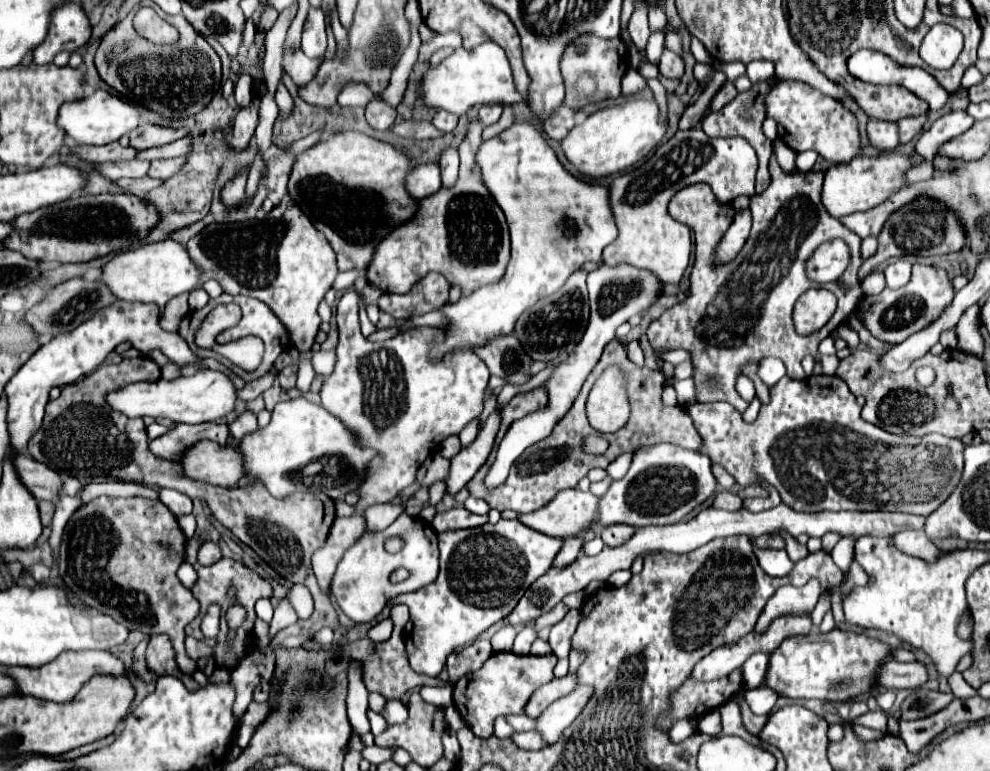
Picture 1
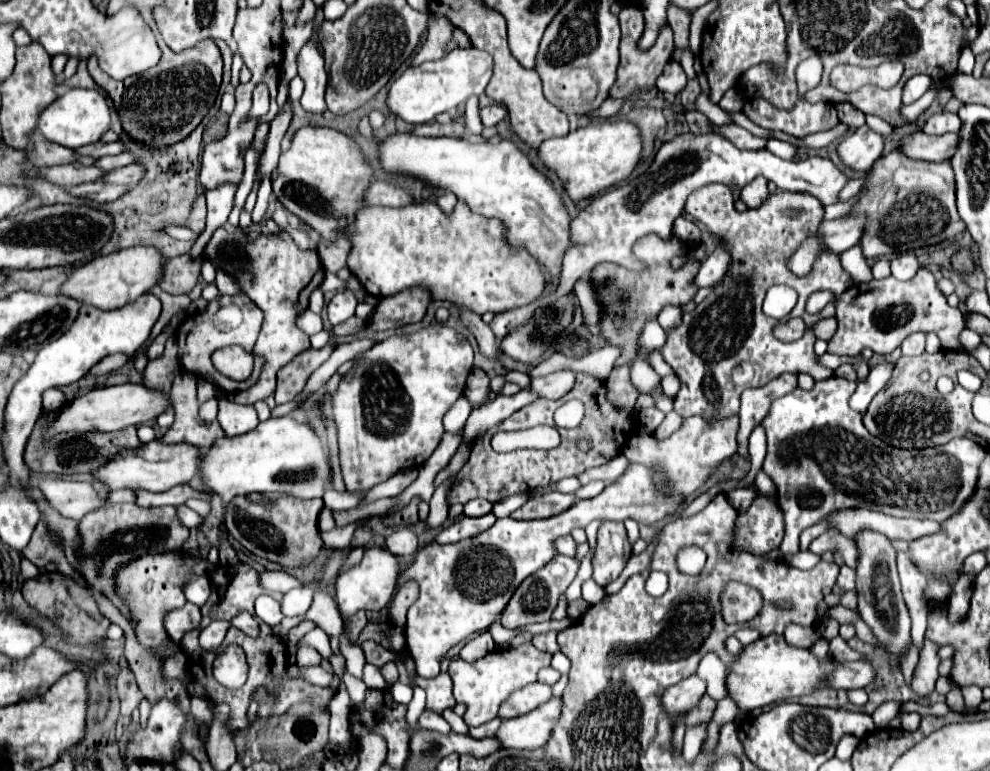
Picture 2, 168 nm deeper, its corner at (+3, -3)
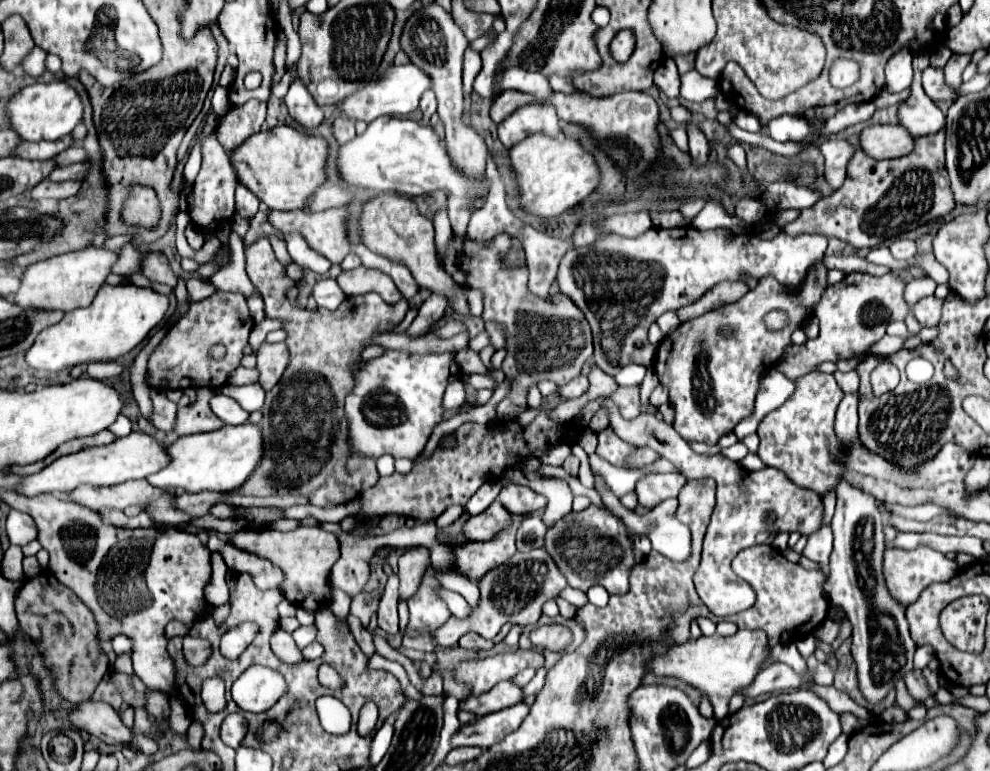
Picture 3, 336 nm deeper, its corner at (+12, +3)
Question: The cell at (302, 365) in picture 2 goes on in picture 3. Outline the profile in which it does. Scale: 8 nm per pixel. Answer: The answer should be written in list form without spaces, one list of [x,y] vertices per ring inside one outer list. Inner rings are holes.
[[[263,342],[259,346],[257,370],[259,370],[259,384],[263,386],[263,390],[271,390],[279,382],[287,362],[289,362],[289,350],[285,342],[277,342],[277,344]]]

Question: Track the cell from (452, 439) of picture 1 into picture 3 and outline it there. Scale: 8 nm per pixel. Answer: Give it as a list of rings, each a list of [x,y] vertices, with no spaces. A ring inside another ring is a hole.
[[[453,380],[445,390],[443,406],[447,410],[451,410],[451,408],[459,408],[463,402],[465,402],[465,386],[461,380]]]

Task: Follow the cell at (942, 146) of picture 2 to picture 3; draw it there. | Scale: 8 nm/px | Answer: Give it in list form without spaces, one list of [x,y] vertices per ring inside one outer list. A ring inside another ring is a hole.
[[[869,124],[859,134],[859,144],[863,152],[875,160],[899,158],[913,150],[913,136],[909,136],[901,126]]]

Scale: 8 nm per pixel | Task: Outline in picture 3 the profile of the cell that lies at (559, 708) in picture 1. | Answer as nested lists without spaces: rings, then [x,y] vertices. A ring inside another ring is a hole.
[[[515,704],[505,710],[493,712],[489,716],[477,718],[471,726],[461,726],[451,736],[451,746],[479,746],[479,748],[491,748],[493,744],[501,742],[509,732],[517,730],[521,720],[527,716],[529,706],[527,704]]]

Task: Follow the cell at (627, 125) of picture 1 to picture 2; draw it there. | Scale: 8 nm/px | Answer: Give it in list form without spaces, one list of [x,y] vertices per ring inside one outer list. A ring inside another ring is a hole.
[[[602,120],[576,128],[566,136],[550,138],[538,148],[544,164],[554,170],[566,184],[566,192],[574,202],[590,198],[614,184],[626,180],[630,172],[640,164],[644,144],[640,128],[630,120]]]

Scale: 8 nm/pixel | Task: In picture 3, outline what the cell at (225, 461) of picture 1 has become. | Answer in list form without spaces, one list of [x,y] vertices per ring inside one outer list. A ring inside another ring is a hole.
[[[131,432],[129,436],[117,438],[115,442],[99,448],[85,448],[75,454],[67,454],[45,466],[41,472],[33,476],[25,476],[17,492],[23,496],[37,496],[37,494],[69,494],[81,484],[89,486],[113,486],[121,484],[125,480],[137,480],[137,478],[147,478],[149,474],[159,472],[163,466],[167,466],[169,456],[165,448],[151,436],[141,434],[141,432]]]

